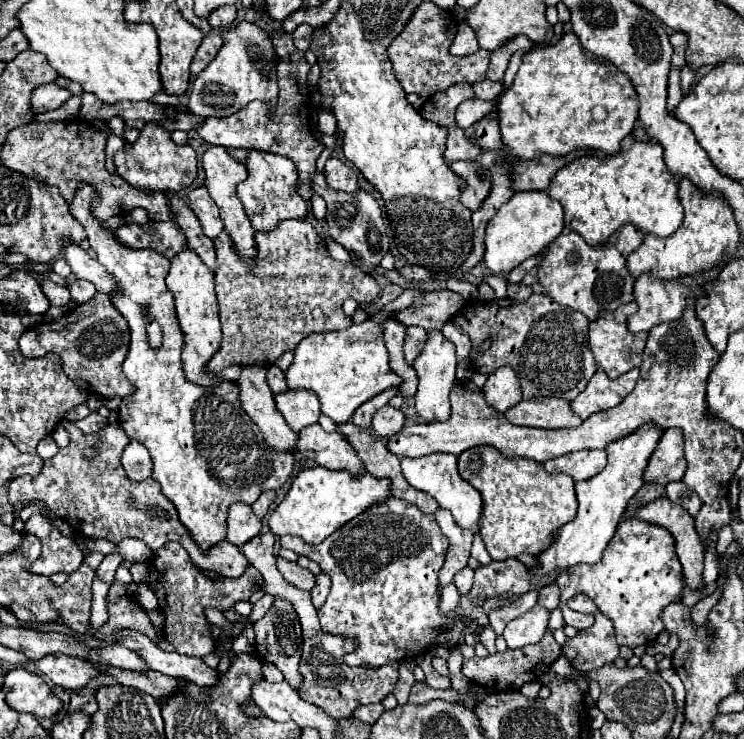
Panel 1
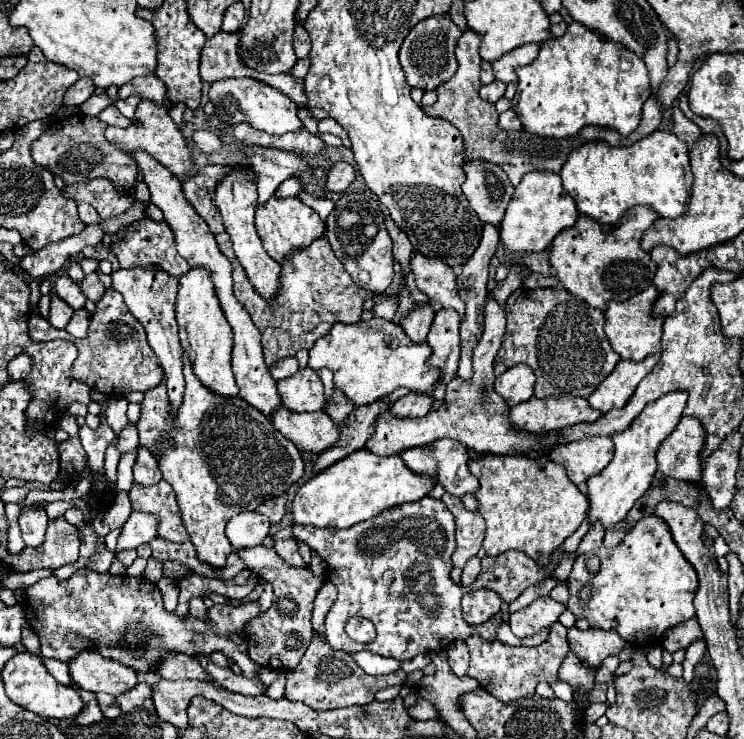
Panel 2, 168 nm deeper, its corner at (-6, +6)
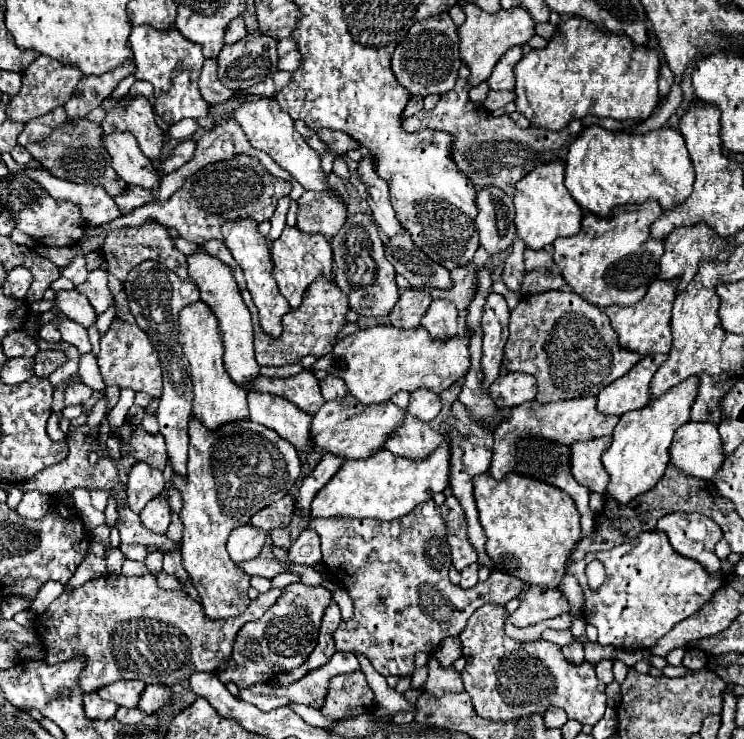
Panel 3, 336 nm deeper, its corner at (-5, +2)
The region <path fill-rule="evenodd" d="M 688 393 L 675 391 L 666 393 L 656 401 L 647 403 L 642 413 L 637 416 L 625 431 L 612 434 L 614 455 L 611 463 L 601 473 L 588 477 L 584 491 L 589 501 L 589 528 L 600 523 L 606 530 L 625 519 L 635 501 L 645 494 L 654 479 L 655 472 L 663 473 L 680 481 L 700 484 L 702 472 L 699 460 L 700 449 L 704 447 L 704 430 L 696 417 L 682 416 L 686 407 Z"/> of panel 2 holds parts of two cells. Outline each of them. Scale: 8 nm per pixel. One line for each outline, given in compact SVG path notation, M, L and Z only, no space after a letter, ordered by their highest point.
M675 391L666 393L656 401L647 403L625 431L612 434L614 455L611 463L601 473L588 477L584 491L589 501L589 528L600 523L606 530L625 519L635 501L645 494L658 471L656 454L663 442L682 419L688 393Z
M682 416L672 433L659 445L656 454L657 469L667 477L700 484L703 470L700 466L699 452L703 447L704 430L701 422L696 417Z

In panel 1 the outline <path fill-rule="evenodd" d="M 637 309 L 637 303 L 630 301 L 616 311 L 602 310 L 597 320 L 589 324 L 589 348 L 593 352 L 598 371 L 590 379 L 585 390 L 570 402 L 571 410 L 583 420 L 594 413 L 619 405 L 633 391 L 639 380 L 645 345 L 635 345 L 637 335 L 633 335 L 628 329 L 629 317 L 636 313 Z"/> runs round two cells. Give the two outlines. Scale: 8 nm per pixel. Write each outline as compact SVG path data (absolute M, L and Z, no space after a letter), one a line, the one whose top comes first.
M635 301L626 303L625 306L617 308L616 311L599 312L597 320L589 324L589 348L593 352L598 370L604 371L610 379L616 379L628 373L631 369L640 368L642 363L643 351L645 345L635 345L637 335L630 333L628 329L628 320L633 313L636 313L638 305Z
M640 368L631 369L616 379L610 379L604 371L598 370L585 390L570 402L571 410L585 420L594 413L611 409L633 391L639 376Z

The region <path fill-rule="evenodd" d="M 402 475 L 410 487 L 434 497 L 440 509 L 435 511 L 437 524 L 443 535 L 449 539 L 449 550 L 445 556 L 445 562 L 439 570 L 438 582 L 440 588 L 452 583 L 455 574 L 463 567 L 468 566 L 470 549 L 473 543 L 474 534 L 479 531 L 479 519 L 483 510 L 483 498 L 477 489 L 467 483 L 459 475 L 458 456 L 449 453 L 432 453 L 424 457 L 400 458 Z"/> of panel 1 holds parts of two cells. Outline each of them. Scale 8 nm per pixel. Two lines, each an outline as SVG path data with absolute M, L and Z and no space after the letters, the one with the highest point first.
M432 453L424 457L400 458L402 475L410 487L434 497L440 508L450 511L455 523L475 533L479 531L479 519L483 510L483 498L477 489L459 475L458 456L449 453Z
M440 508L434 514L443 535L446 535L450 543L445 562L438 575L438 582L440 582L440 588L442 588L452 583L458 571L468 566L469 550L473 543L474 533L457 525L453 514L448 510Z

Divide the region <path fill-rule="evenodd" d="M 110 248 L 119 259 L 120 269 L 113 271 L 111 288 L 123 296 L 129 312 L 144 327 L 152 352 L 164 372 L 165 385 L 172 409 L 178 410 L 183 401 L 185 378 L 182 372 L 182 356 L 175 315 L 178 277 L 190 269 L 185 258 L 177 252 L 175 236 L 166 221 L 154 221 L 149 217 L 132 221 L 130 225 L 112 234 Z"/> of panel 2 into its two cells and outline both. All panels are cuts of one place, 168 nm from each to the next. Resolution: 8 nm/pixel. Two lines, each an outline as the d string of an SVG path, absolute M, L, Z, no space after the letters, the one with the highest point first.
M148 216L143 217L132 221L130 225L123 226L112 234L112 238L110 248L123 269L152 266L163 268L163 272L175 277L185 274L190 269L185 258L177 252L175 236L166 221L154 221Z
M136 267L132 269L117 269L111 274L111 288L123 296L124 304L129 312L144 327L147 341L152 352L159 360L162 372L164 372L165 385L172 409L178 410L183 401L183 390L185 378L182 372L182 356L184 349L181 348L178 326L175 315L176 295L178 290L178 277L171 276L163 272L163 268L158 267Z

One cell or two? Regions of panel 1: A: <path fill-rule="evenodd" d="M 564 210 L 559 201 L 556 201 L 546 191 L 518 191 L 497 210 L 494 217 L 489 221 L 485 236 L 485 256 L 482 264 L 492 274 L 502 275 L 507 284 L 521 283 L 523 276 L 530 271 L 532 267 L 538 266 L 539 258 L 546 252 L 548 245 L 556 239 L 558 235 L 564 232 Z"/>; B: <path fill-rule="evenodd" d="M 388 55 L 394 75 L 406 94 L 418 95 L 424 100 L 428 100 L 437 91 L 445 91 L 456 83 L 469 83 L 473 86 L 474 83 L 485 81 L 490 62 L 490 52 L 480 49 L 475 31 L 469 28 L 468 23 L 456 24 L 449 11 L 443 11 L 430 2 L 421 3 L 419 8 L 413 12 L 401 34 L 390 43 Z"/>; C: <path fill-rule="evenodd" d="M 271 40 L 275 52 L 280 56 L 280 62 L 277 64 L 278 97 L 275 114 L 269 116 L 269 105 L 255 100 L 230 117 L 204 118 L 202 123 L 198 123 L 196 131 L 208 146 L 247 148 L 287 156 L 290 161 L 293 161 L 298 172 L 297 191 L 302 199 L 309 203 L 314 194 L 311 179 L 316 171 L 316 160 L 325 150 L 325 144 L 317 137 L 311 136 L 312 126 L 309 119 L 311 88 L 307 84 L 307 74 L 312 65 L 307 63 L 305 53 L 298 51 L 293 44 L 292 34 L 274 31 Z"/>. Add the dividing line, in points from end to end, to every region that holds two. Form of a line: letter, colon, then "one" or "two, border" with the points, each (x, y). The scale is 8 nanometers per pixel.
A: two, border (539, 257), (537, 255), (528, 257), (504, 276)
B: two, border (456, 24), (455, 34), (449, 50), (454, 55), (467, 55), (474, 53), (479, 47)
C: one

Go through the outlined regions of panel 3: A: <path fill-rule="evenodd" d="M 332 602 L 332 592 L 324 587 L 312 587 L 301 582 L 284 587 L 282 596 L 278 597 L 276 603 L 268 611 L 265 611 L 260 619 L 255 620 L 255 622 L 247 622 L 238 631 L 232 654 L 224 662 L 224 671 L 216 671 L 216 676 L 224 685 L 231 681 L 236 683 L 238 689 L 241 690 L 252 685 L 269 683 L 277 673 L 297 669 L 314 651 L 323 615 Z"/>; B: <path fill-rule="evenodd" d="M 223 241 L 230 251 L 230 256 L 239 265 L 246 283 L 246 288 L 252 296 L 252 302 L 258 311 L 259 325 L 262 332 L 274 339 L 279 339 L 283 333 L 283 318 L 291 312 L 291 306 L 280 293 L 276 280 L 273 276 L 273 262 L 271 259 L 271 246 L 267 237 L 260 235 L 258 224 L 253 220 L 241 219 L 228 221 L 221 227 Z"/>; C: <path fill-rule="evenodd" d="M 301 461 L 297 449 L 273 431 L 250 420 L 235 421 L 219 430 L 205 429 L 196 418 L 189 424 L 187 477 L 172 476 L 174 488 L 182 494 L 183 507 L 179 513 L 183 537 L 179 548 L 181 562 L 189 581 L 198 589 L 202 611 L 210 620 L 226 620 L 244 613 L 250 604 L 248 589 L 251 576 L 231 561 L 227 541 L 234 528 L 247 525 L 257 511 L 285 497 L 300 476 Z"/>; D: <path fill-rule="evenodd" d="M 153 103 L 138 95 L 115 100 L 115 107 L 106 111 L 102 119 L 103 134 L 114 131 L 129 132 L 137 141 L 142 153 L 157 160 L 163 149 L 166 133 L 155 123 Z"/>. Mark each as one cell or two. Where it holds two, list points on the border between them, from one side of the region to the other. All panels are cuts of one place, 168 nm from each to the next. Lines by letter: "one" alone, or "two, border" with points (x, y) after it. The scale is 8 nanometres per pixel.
A: one
B: one
C: one
D: one

